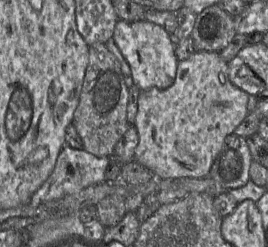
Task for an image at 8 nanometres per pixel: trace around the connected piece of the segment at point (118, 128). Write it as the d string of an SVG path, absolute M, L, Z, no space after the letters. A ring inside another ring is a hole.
M88 45L88 64L71 122L82 139L85 151L96 157L109 157L113 154L117 141L130 126L126 119L128 91L120 63L106 45Z

